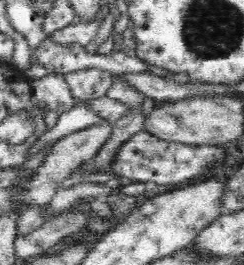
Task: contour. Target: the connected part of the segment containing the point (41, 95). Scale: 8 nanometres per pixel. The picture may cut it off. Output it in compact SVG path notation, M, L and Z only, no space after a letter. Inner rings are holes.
M62 74L45 75L42 79L31 80L32 96L46 105L46 109L57 115L67 113L75 107L75 99Z

